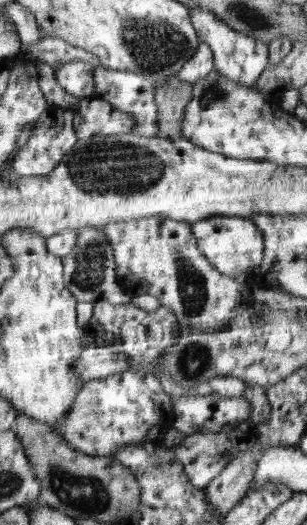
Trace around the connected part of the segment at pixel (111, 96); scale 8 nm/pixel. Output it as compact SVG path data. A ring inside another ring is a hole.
M99 64L96 69L96 82L96 93L100 99L110 103L114 109L118 109L118 112L125 112L134 116L133 121L136 126L132 128L132 132L135 135L142 135L148 139L158 136L160 126L158 126L159 110L155 101L155 88L157 86L155 82L131 71L108 69L102 64Z

